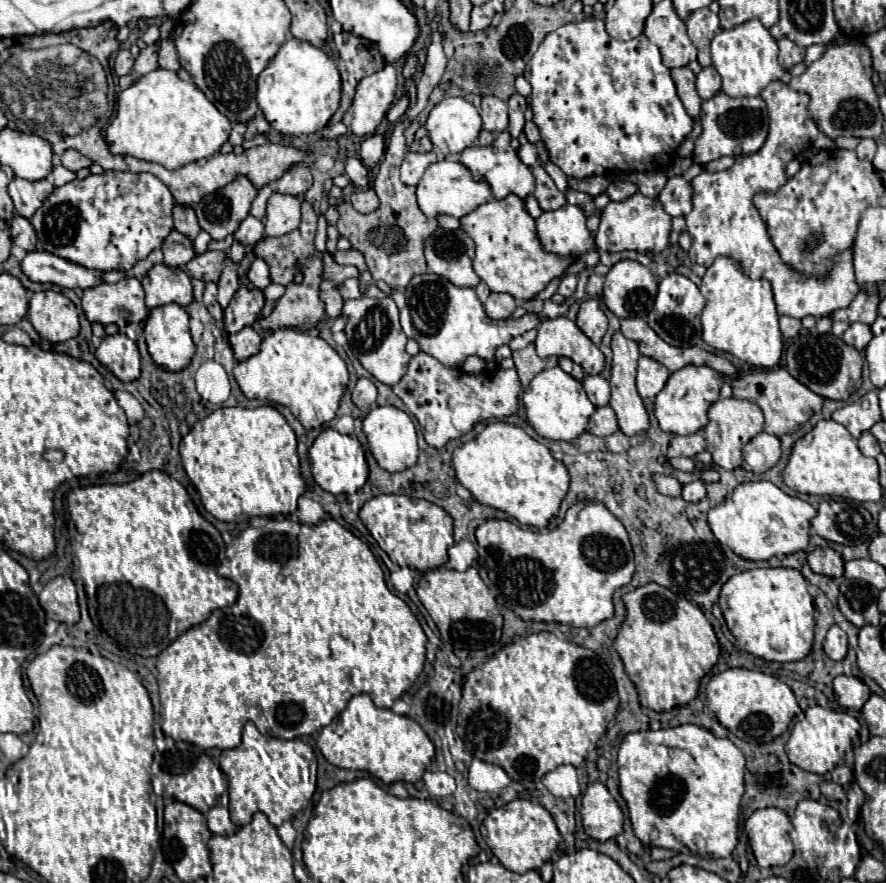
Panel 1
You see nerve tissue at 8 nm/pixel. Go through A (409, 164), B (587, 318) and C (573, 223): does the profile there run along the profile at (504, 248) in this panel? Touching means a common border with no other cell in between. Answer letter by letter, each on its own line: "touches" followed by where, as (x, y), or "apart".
A: apart
B: apart
C: touches (546, 249)

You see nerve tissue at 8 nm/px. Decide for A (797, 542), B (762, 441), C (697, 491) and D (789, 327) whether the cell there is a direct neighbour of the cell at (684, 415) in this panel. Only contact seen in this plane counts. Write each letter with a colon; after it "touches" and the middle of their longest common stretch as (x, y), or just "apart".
A: apart
B: apart
C: apart
D: apart

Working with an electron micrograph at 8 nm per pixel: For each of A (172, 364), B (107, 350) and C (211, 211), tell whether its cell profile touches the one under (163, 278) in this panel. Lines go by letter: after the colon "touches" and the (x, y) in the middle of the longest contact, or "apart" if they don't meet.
A: touches (167, 304)
B: apart
C: apart

